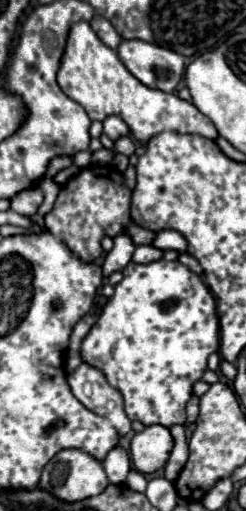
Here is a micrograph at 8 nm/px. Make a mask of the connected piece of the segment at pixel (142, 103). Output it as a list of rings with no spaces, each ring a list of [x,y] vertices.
[[[78,22],[68,34],[66,50],[58,72],[58,84],[64,94],[84,106],[86,114],[92,120],[104,120],[108,118],[108,114],[120,116],[128,124],[130,134],[136,142],[148,144],[154,136],[166,130],[178,134],[198,134],[210,140],[218,138],[218,132],[212,122],[208,122],[208,118],[204,118],[204,114],[200,114],[200,110],[192,102],[178,98],[176,94],[148,88],[140,80],[136,80],[120,62],[118,54],[112,48],[104,46],[100,38],[96,38],[88,22]]]

